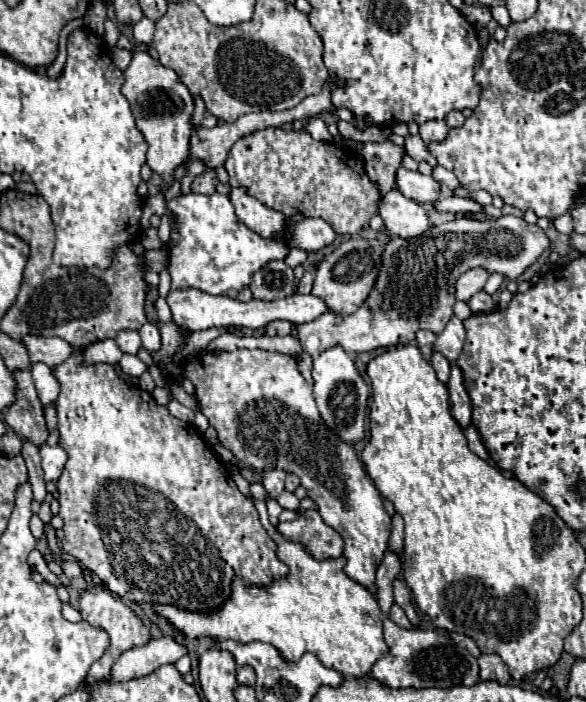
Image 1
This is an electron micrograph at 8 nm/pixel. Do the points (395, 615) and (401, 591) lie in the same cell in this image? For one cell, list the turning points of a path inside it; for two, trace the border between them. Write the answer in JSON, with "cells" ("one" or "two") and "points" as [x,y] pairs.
{"cells":"two","points":[[395,603],[398,606],[400,606],[402,610],[404,610],[405,615],[408,617],[408,620],[411,622],[411,625],[413,626],[413,629]]}

